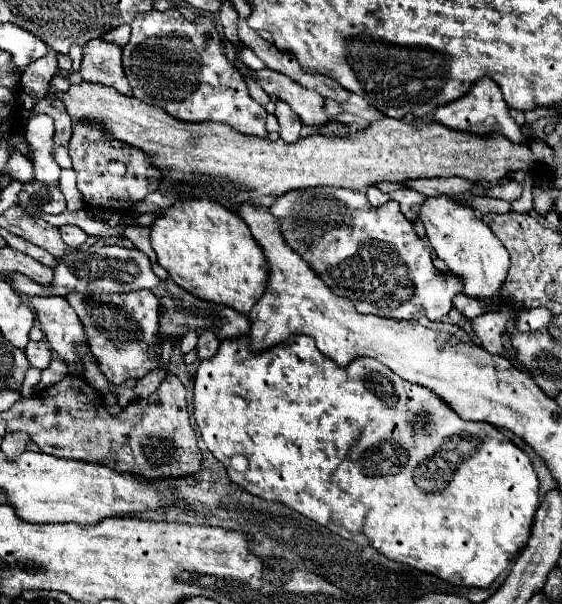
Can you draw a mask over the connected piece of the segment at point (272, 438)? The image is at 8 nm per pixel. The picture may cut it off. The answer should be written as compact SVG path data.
M237 335L221 343L219 351L199 363L195 375L195 419L201 431L201 437L207 449L213 453L217 461L221 461L229 473L229 479L239 483L253 495L259 495L267 501L279 501L287 507L311 517L319 525L329 527L333 533L347 537L359 545L371 545L385 557L405 563L413 569L437 575L453 585L463 587L489 587L501 573L507 571L509 563L519 555L529 537L535 519L535 511L539 507L539 481L533 471L531 459L513 443L507 441L503 431L489 423L473 423L461 419L441 397L437 397L431 389L425 389L415 383L407 383L383 363L371 357L359 357L351 361L347 367L335 365L329 357L319 353L315 341L307 335L297 335L297 341L279 343L267 351L251 351L249 335Z

